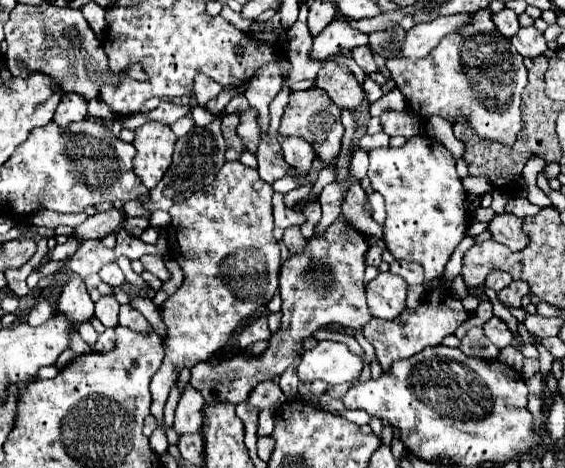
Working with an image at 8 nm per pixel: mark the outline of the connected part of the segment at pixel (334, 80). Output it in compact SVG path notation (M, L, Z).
M325 62L317 72L317 88L325 90L339 108L357 108L365 100L365 90L357 84L351 70L337 62Z

